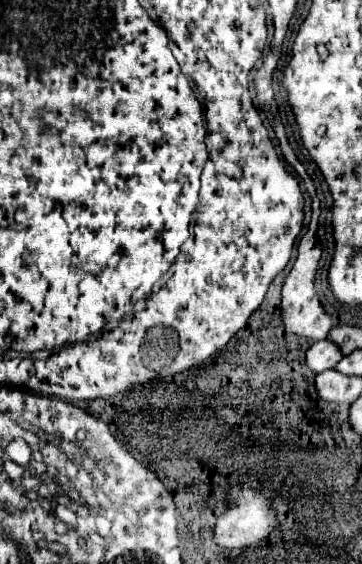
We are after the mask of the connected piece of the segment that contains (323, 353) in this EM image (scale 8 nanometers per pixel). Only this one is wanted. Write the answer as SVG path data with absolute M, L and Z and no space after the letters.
M319 340L307 350L305 362L313 374L321 374L329 368L335 368L341 358L343 358L343 354L339 352L339 348L333 342Z

